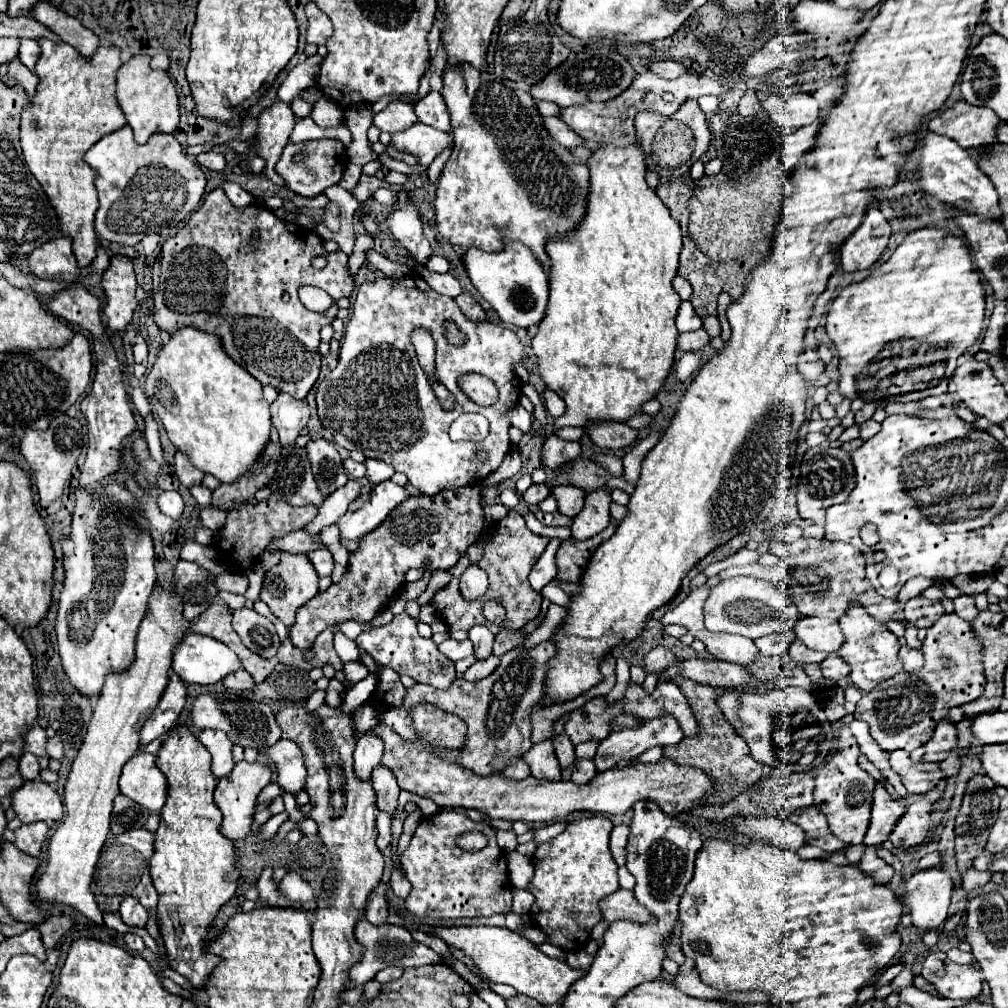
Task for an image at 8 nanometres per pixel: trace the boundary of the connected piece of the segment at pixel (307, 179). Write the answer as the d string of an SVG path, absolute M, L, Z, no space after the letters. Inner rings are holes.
M316 139L316 141L304 141L304 143L288 143L282 151L280 161L276 163L276 173L284 179L284 183L298 195L302 197L316 197L320 195L326 187L336 185L344 173L344 167L348 165L346 157L346 147L338 139ZM296 151L306 151L308 159L306 163L294 163L292 155Z

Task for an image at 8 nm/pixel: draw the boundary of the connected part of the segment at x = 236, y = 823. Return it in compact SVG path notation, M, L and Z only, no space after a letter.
M238 761L232 769L232 773L228 777L220 777L218 779L218 785L216 785L216 791L214 791L214 801L218 805L218 809L222 811L224 815L224 821L222 821L222 827L220 831L232 839L232 841L238 841L238 839L244 839L250 831L250 825L252 825L252 815L254 815L254 807L256 807L256 795L272 781L272 769L266 765L266 763L246 763L246 761Z

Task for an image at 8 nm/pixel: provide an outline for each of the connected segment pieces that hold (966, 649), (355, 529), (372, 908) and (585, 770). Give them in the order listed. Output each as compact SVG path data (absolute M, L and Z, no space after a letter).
M944 613L932 627L928 627L924 639L924 667L908 673L904 681L900 681L900 689L928 689L928 693L940 693L940 697L928 697L928 701L938 709L950 709L960 703L968 703L978 699L984 693L986 677L980 657L980 645L970 633L972 627L968 621L960 619L956 613Z
M382 481L374 485L368 495L360 495L358 499L354 499L348 511L338 519L336 525L340 527L340 537L360 541L408 497L408 487L396 485L392 481Z
M380 883L368 899L368 921L372 925L384 925L388 919L388 901L386 901L386 885Z
M578 759L578 761L574 761L574 769L572 769L572 781L574 783L584 785L594 775L596 775L596 767L594 767L592 759Z

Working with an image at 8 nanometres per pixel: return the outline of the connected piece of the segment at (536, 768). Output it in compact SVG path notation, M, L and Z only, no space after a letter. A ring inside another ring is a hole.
M544 739L528 749L522 757L530 767L534 777L542 777L548 781L560 781L560 765L552 749L552 739Z

